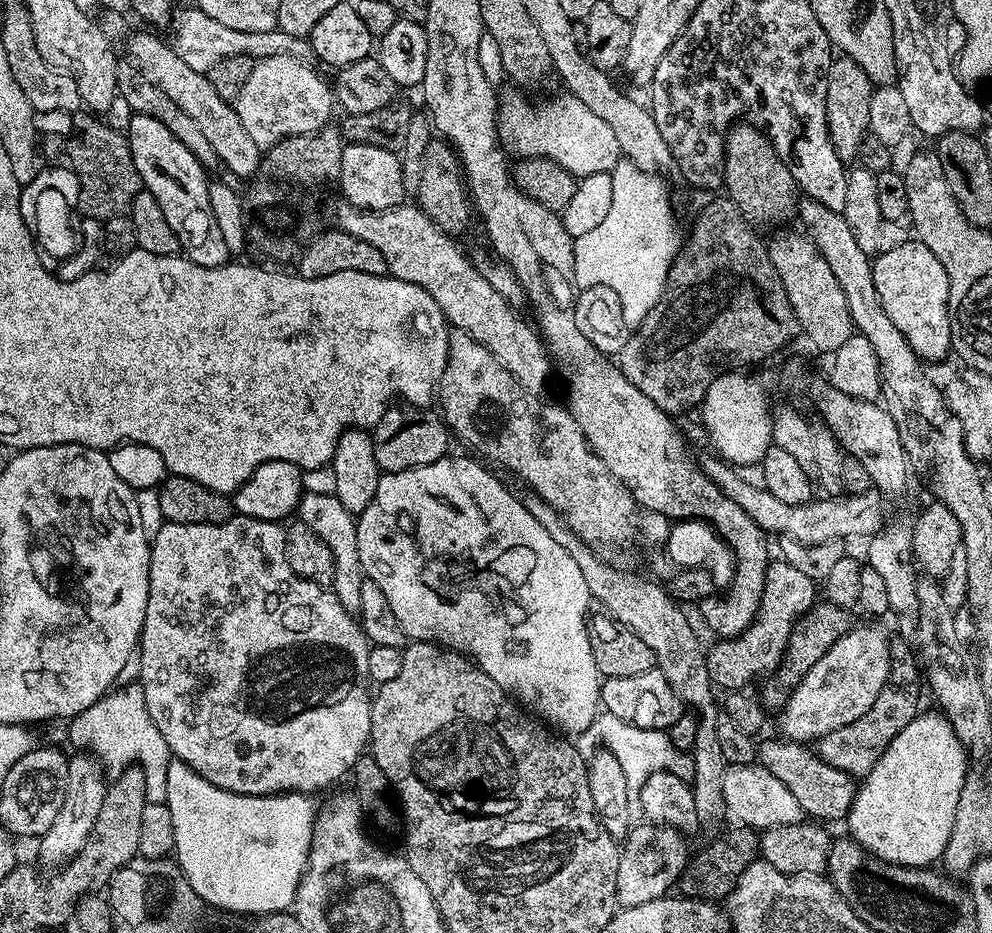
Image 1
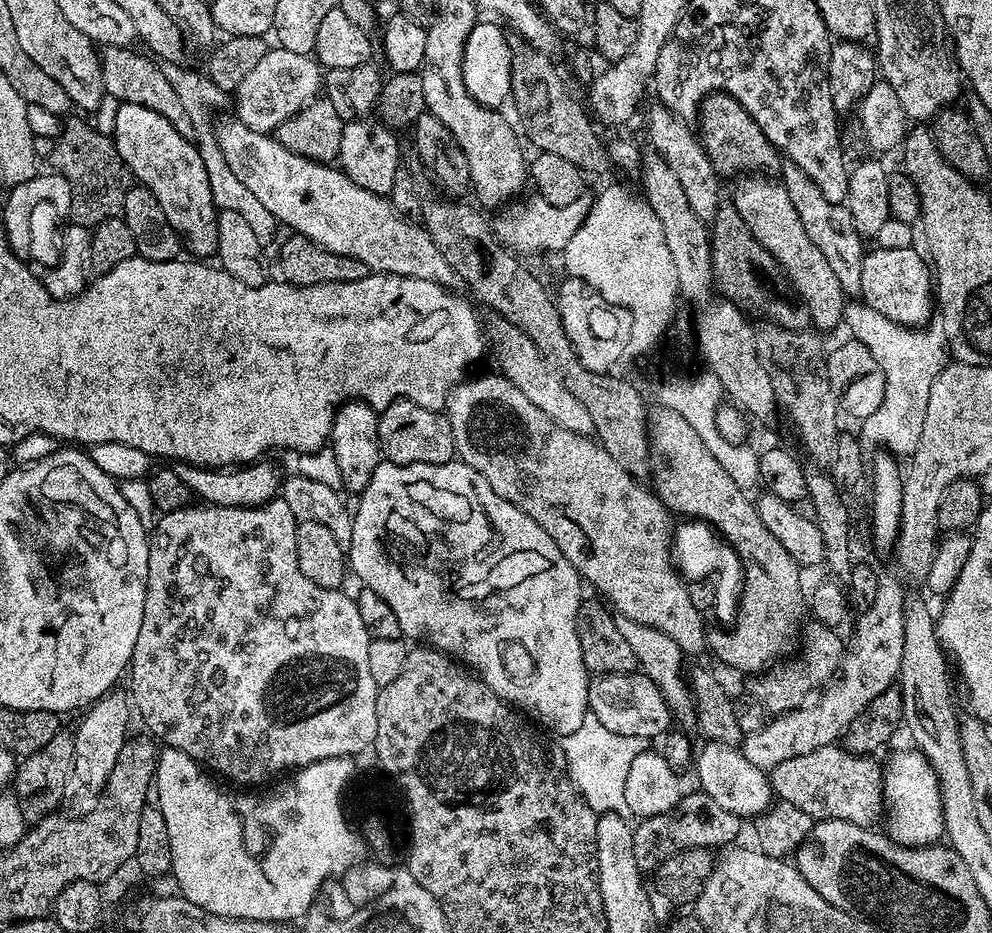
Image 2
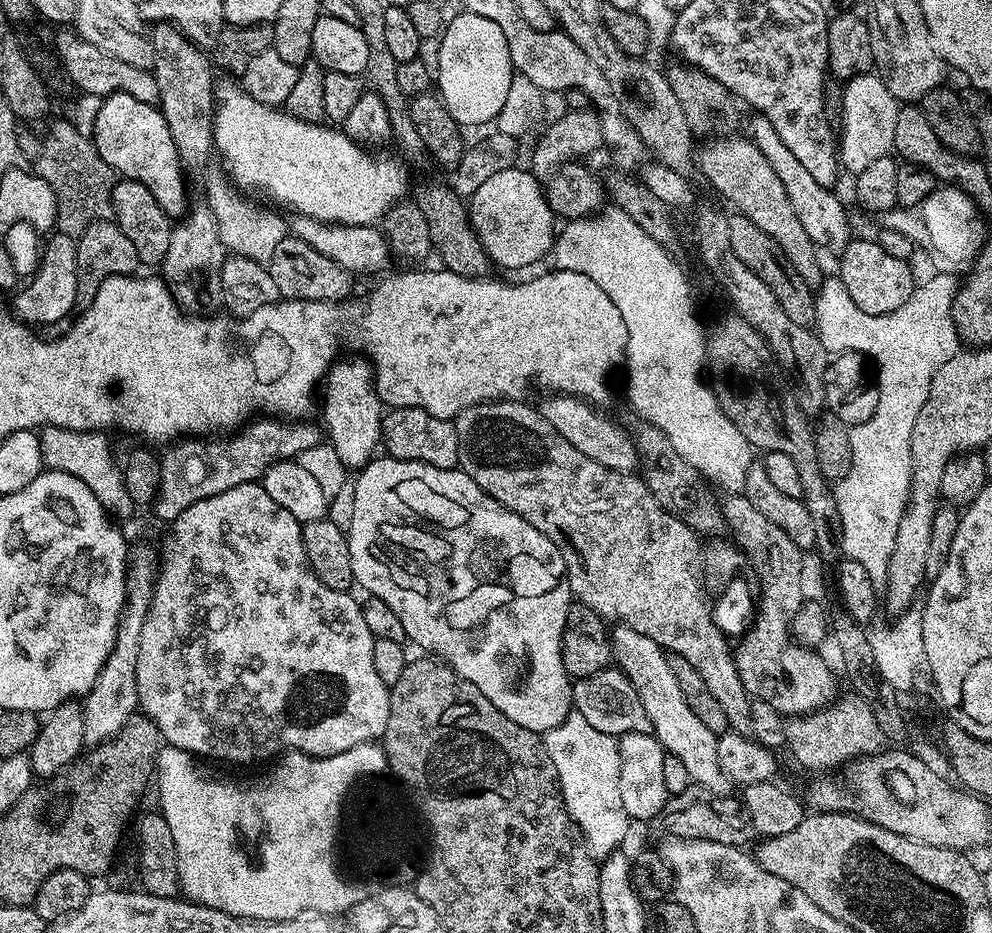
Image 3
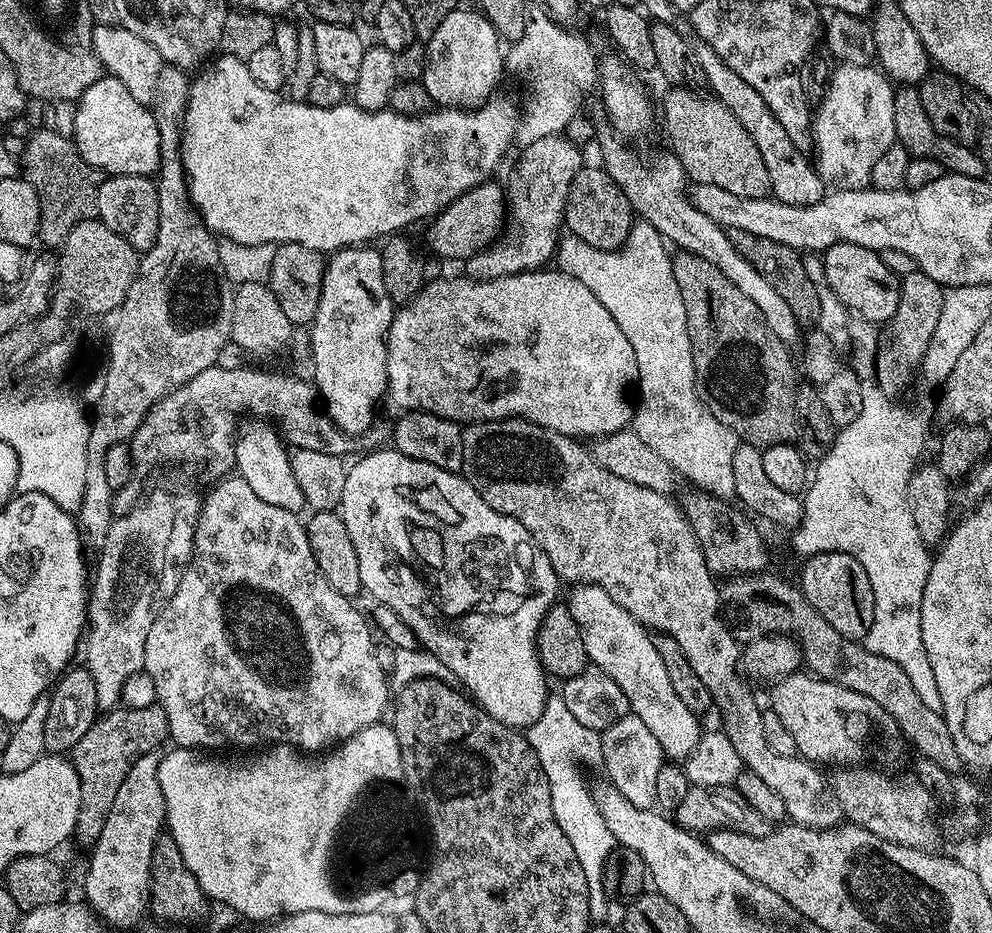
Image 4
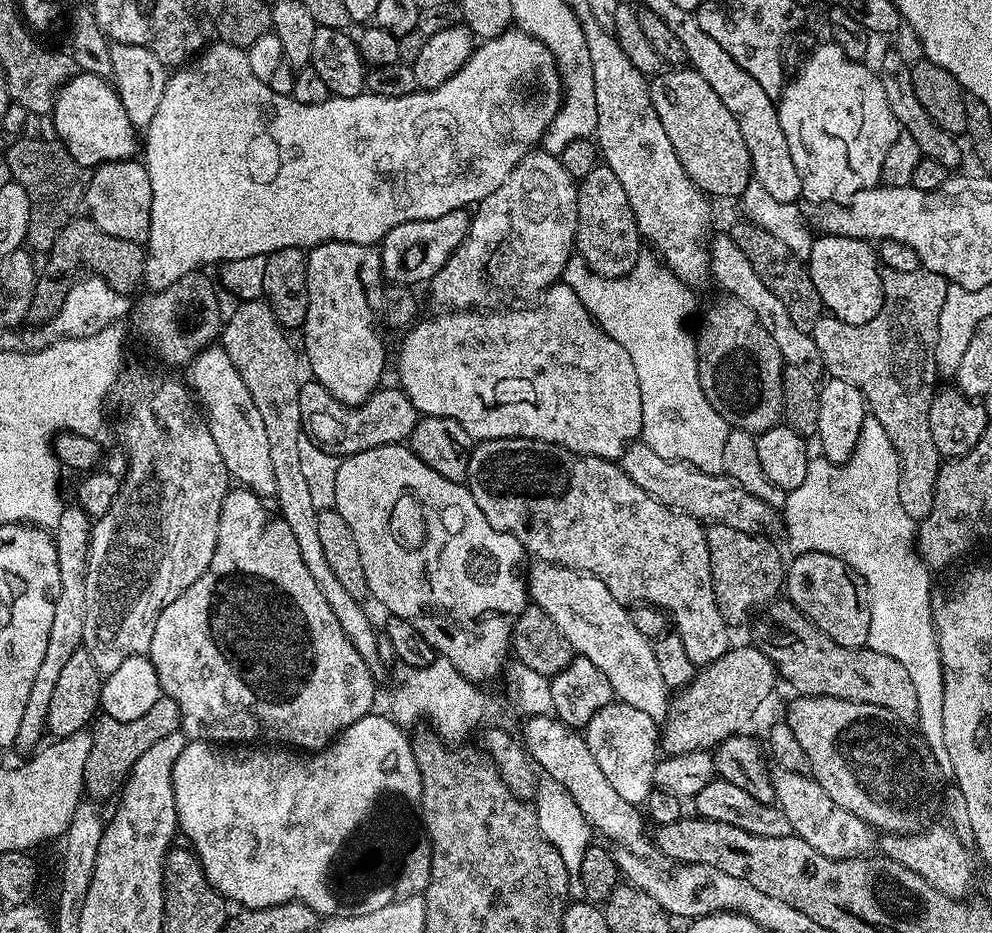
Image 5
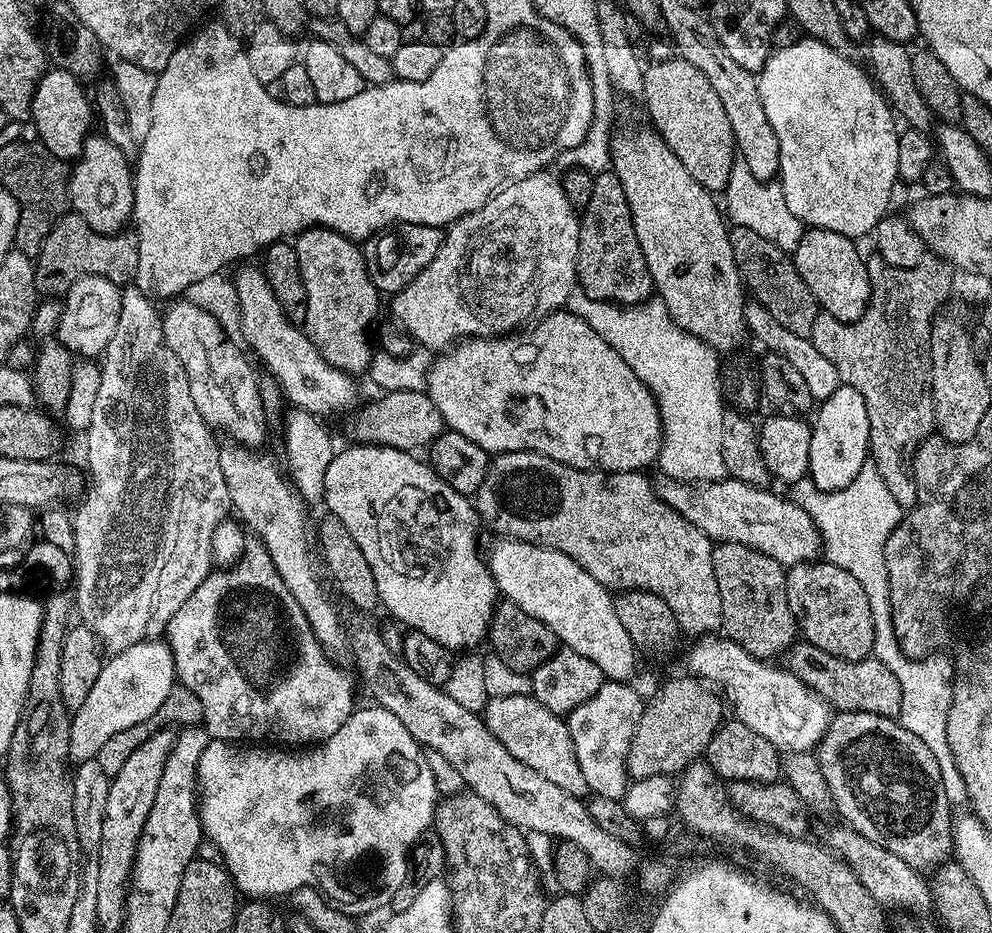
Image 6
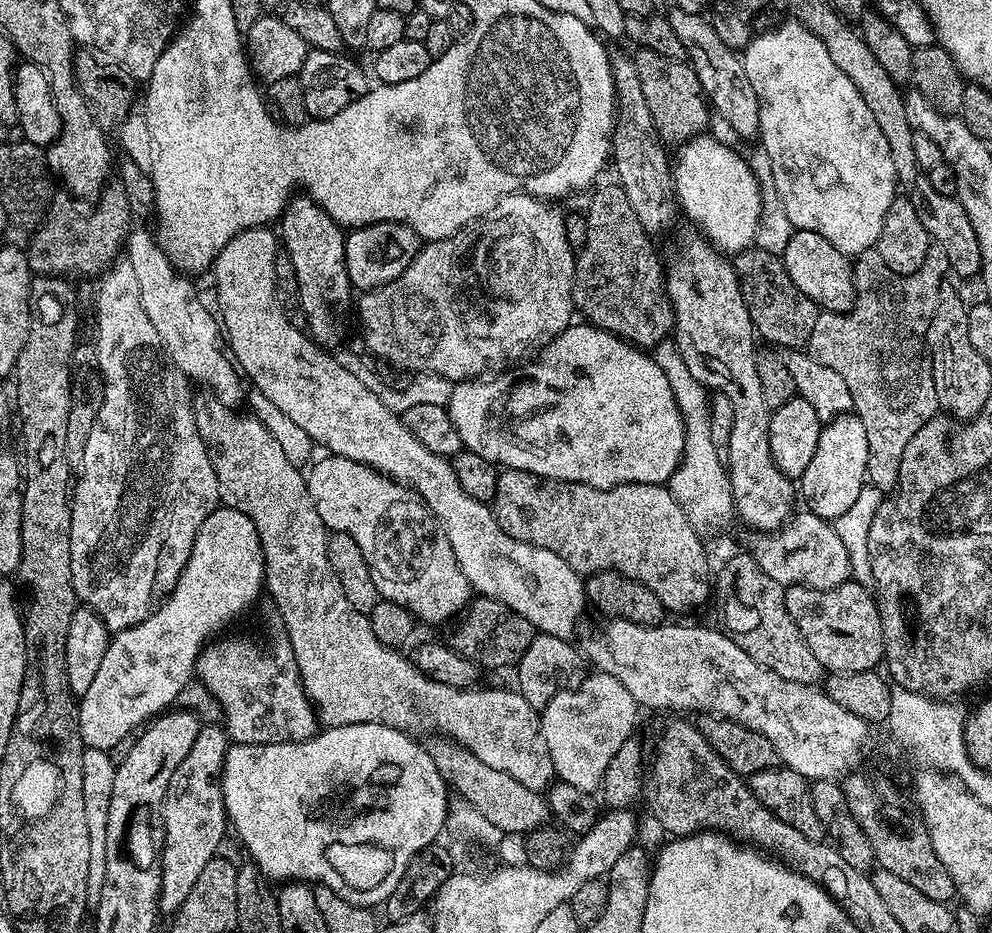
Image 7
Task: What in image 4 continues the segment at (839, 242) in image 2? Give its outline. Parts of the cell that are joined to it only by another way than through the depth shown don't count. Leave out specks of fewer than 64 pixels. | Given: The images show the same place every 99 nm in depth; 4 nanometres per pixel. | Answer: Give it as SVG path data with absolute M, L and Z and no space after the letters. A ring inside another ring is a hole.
M693 43L692 53L704 72L707 91L722 101L730 110L730 114L734 114L734 118L742 122L742 127L750 134L750 138L754 138L754 146L758 146L758 154L762 154L762 162L766 162L766 174L770 174L771 195L796 207L810 206L823 199L826 195L826 185L820 179L819 171L814 167L813 161L811 164L804 157L805 149L797 146L790 134L786 134L782 122L778 122L778 118L770 114L766 98L762 98L762 94L758 94L758 90L749 86L740 75L734 74L734 70L730 70L730 66L726 66L724 59L714 54L708 44Z

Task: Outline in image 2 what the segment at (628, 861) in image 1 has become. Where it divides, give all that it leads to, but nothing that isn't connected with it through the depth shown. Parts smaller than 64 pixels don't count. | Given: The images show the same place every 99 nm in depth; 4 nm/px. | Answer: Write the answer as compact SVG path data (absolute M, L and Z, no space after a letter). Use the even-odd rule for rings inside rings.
M693 790L692 793L681 795L678 806L666 814L654 814L643 817L633 827L634 858L641 873L655 873L656 867L668 858L679 852L685 852L691 848L707 848L709 850L723 849L731 845L736 835L740 832L741 817L730 814L730 810L718 806L714 798L710 798L704 792Z

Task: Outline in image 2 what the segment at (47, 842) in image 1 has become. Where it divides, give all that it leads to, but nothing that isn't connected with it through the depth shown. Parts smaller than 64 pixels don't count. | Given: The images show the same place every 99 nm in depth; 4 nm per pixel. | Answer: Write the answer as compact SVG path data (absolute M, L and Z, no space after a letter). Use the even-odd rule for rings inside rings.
M120 690L107 692L105 696L101 696L83 713L84 716L80 720L80 725L74 728L74 758L72 759L72 772L68 775L66 782L66 804L73 808L73 813L83 814L89 812L91 808L96 806L97 800L104 792L104 788L108 785L110 774L114 770L114 762L118 762L118 754L122 750L128 728L128 708L130 712L130 700L127 695L124 696Z

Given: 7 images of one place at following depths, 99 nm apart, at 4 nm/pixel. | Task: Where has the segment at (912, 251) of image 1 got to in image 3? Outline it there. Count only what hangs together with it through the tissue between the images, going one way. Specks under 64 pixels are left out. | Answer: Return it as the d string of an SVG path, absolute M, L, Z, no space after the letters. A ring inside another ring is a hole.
M853 238L849 240L843 252L839 253L840 281L850 290L850 298L854 298L858 310L866 310L866 314L882 314L898 310L911 298L914 291L912 284L912 268L908 260L894 258L894 254L886 254L879 243Z

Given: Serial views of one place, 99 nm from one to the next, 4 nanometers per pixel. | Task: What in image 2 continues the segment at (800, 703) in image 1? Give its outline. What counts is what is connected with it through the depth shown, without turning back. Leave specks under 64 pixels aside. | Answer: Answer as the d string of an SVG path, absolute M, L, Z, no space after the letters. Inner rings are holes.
M894 575L880 576L873 602L859 613L854 632L847 639L838 675L823 687L818 702L808 702L789 712L779 713L769 719L762 731L747 733L740 749L748 762L768 772L789 758L837 743L852 722L867 711L874 698L895 685L902 662L907 601L902 584Z

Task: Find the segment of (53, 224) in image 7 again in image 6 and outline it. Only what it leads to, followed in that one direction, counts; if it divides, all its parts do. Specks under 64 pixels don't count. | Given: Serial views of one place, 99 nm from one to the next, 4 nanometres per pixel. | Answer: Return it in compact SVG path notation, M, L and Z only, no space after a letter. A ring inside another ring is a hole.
M68 214L52 227L34 263L37 289L48 298L63 297L69 286L83 275L111 277L112 264L116 264L116 284L124 286L138 270L138 242L131 231L121 230L115 234L96 232L80 216Z

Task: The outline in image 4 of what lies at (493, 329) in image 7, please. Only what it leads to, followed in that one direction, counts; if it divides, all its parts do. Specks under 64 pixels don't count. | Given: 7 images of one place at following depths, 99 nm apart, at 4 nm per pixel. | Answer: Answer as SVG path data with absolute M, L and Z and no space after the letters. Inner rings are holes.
M557 134L538 138L538 142L530 142L530 146L526 146L519 153L521 155L520 165L517 166L516 173L512 176L512 185L507 185L506 188L506 196L510 201L510 216L511 219L513 216L516 222L516 241L493 242L483 252L476 252L473 256L469 256L466 261L466 267L468 267L466 272L469 277L477 280L497 280L519 272L535 272L543 269L547 265L544 263L547 260L549 263L555 257L558 237L562 232L564 207L570 190L570 182L574 174L578 174L578 170L582 167L579 146L574 141L567 140L566 137L567 135Z

